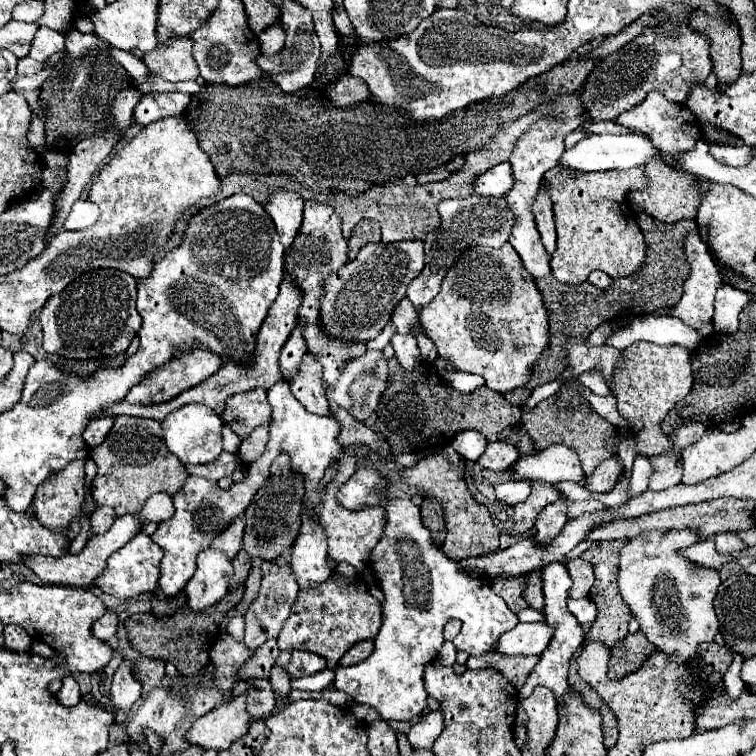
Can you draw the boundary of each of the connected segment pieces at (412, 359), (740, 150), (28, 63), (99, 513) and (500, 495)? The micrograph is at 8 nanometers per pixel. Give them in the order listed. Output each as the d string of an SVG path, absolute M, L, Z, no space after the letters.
M395 333L393 339L391 339L391 345L395 349L395 357L399 359L401 367L411 371L419 365L421 361L421 355L419 355L419 347L417 347L417 339L413 335L401 335L401 333Z
M709 143L711 155L729 167L745 167L749 161L755 157L753 153L755 147L751 145L741 145L741 147L731 147L731 145L719 145L719 143Z
M23 57L19 59L19 65L17 65L17 75L33 75L37 71L43 69L43 63L37 63L33 61L31 57Z
M97 507L97 509L91 513L89 521L91 521L91 533L93 533L93 535L103 535L103 533L107 533L107 531L111 529L111 525L113 525L113 521L115 521L113 509Z
M507 481L507 483L501 483L495 487L497 499L501 499L509 505L517 505L517 503L527 501L531 491L533 491L533 487L529 481Z

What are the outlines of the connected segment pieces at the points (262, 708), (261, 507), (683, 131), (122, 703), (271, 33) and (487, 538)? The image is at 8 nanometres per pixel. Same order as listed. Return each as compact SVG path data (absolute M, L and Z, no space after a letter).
M249 679L247 681L247 709L253 719L269 715L275 703L275 695L267 679Z
M279 455L271 465L271 481L255 495L253 503L245 511L245 535L243 551L249 557L261 557L263 561L277 561L295 541L299 531L299 513L303 499L301 475L289 469L289 455Z
M651 93L639 107L633 107L625 113L621 113L617 117L619 125L625 125L633 131L643 131L651 137L653 145L661 151L661 155L665 155L669 159L669 155L677 155L681 151L691 151L693 145L701 139L701 123L697 121L697 117L685 107L685 105L677 105L677 103L669 103L661 93Z
M121 663L119 669L113 675L111 689L109 689L109 699L113 705L113 717L115 725L121 725L127 719L127 713L135 705L135 701L141 695L141 683L133 677L131 665Z
M275 23L273 27L265 29L259 37L259 43L261 43L263 55L267 55L267 57L277 55L285 47L285 31L283 31L281 23Z
M437 453L433 457L423 457L413 467L405 467L401 473L401 479L409 487L417 489L423 499L433 497L441 503L443 519L447 527L447 537L441 551L449 559L459 561L461 557L491 553L499 547L499 529L493 525L489 509L483 503L475 501L473 493L469 491L467 483L461 476L461 471L456 470L447 459L443 459Z

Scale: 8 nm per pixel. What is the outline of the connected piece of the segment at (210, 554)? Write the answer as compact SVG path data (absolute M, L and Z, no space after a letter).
M211 547L197 557L197 571L185 585L183 593L187 597L187 607L199 613L215 603L219 603L229 593L229 581L233 577L231 563Z

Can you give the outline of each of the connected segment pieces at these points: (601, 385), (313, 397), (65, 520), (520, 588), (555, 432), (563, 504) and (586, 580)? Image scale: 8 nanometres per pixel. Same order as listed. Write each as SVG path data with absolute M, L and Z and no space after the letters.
M591 369L591 371L585 371L583 375L579 375L579 383L581 383L583 387L587 387L591 393L601 395L601 397L605 397L605 395L611 393L611 389L607 387L607 383L605 383L605 379L601 377L601 371L599 371L599 369Z
M311 351L303 355L297 375L289 379L289 387L295 399L303 403L303 407L307 407L309 413L315 413L315 415L331 413L327 391L323 387L323 367L319 365L317 357Z
M73 461L65 469L49 475L33 497L35 519L51 531L65 531L71 519L81 515L85 497L83 461Z
M511 577L509 579L495 579L491 583L491 589L505 599L505 603L511 607L513 613L527 607L527 601L523 597L525 587L527 587L525 579L519 579L519 577L517 579L511 579Z
M549 397L549 399L541 401L535 409L525 411L523 427L529 433L535 449L545 449L547 445L563 443L563 445L571 447L573 451L577 451L585 475L591 475L595 471L595 467L599 467L607 457L611 457L605 449L605 439L611 433L615 433L615 427L609 421L605 421L603 417L599 417L595 411L589 411L589 409L563 409L563 407L557 407L555 399Z
M561 493L561 499L557 499L555 503L547 505L539 517L537 517L537 523L535 523L535 529L537 529L537 541L539 543L547 543L551 541L559 531L561 527L565 525L567 521L567 497Z
M576 558L566 564L571 577L573 577L573 585L569 589L569 597L573 599L585 599L589 595L589 589L595 581L593 577L593 567L589 561L583 561L581 558Z

